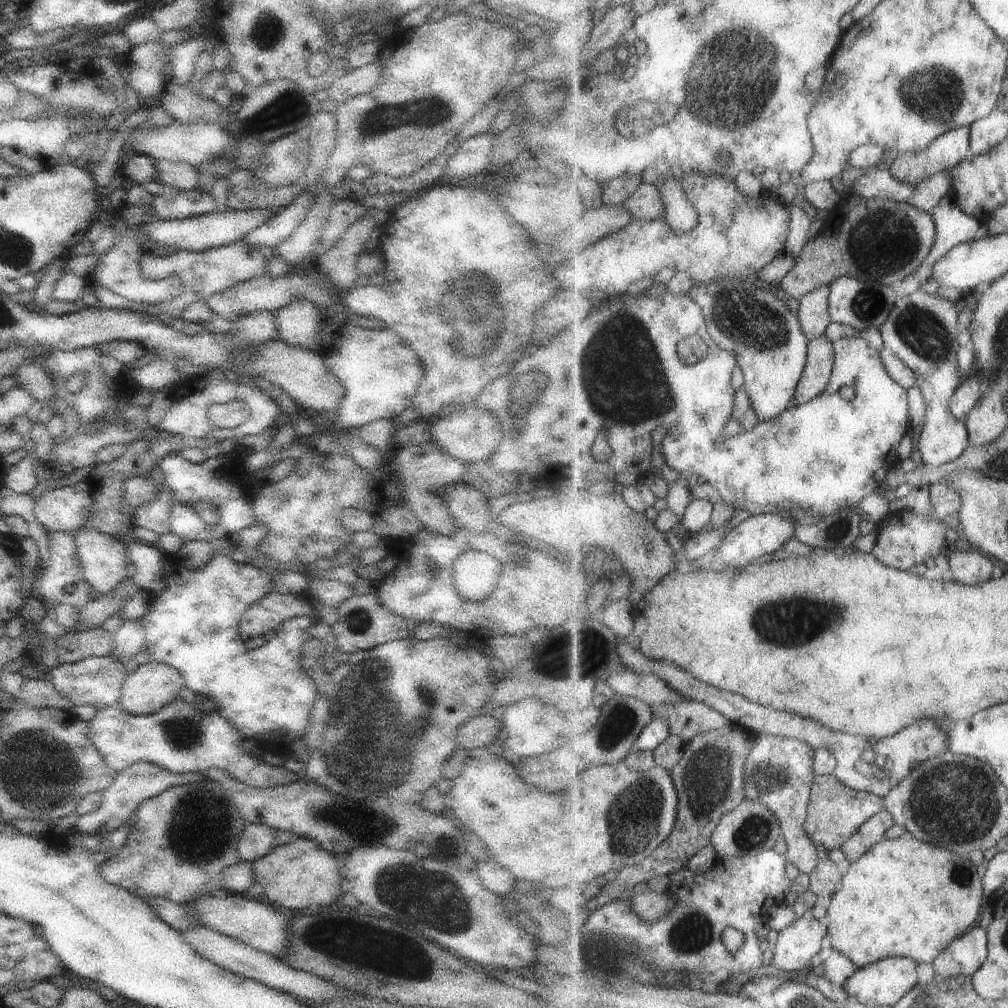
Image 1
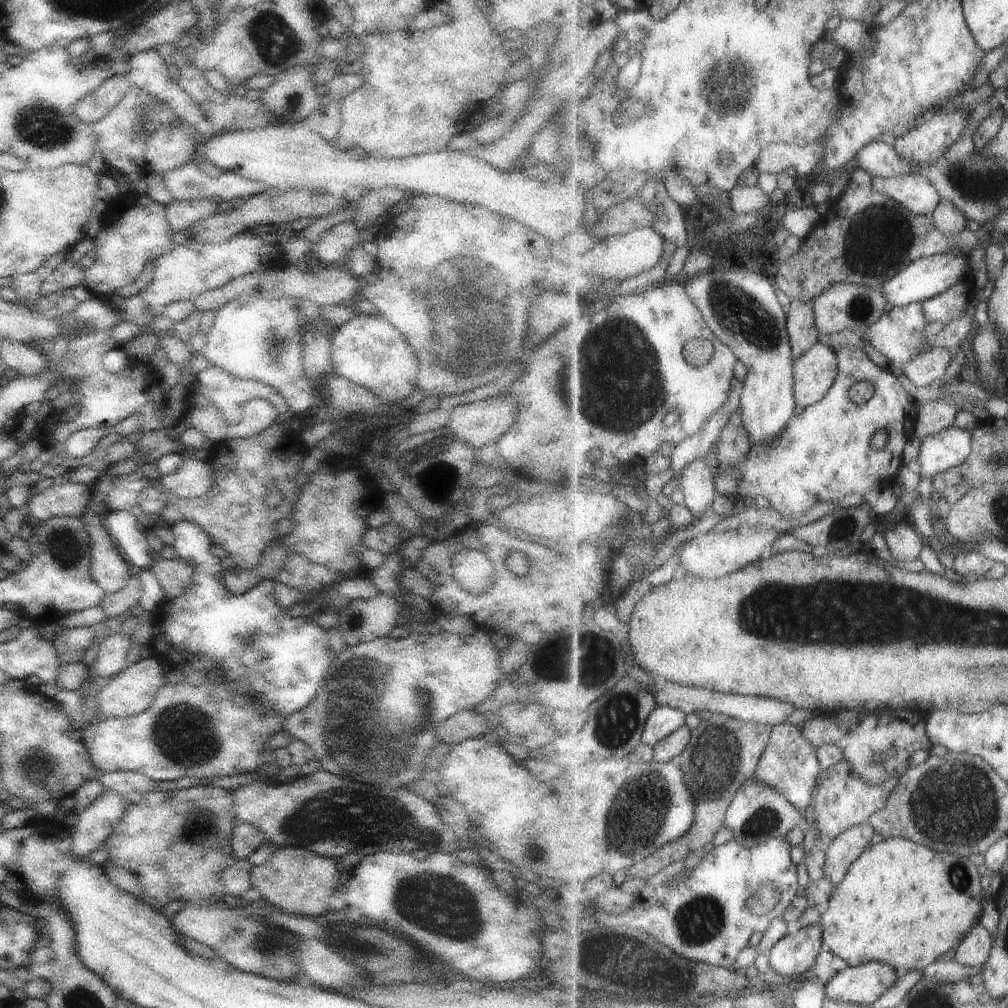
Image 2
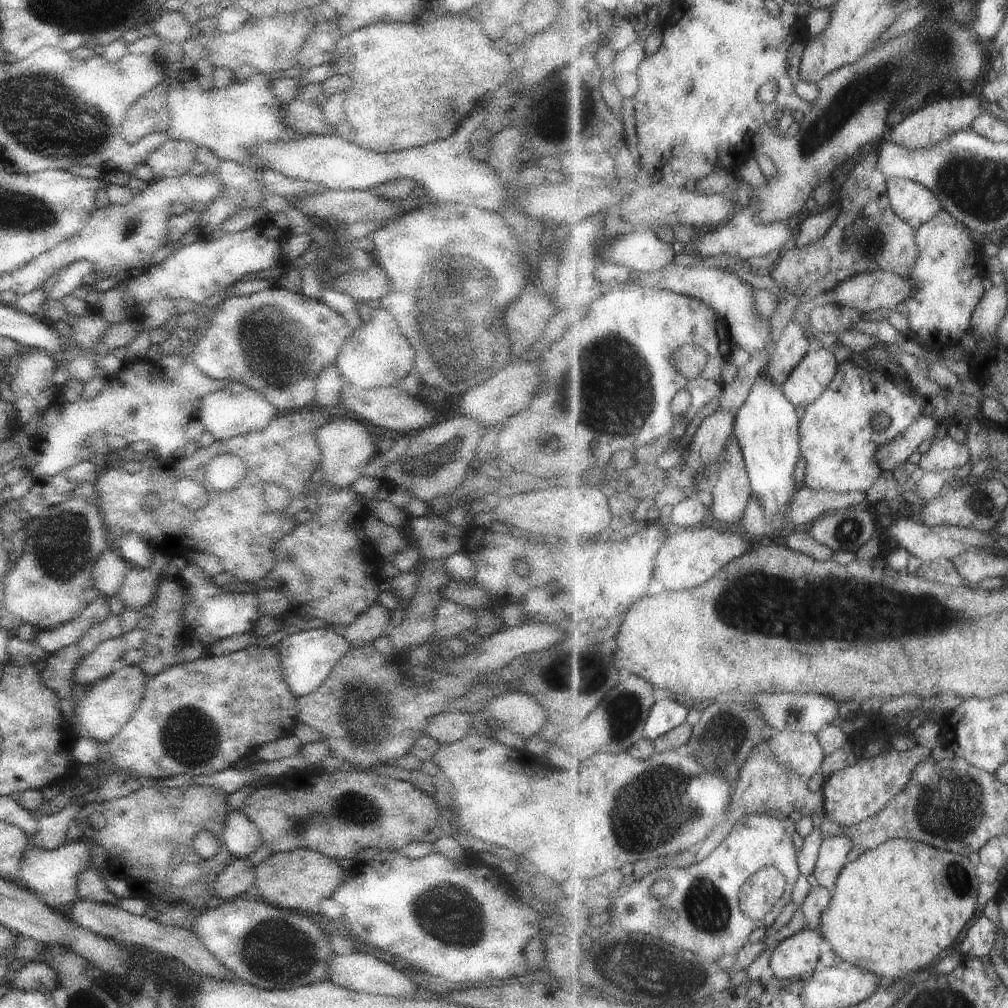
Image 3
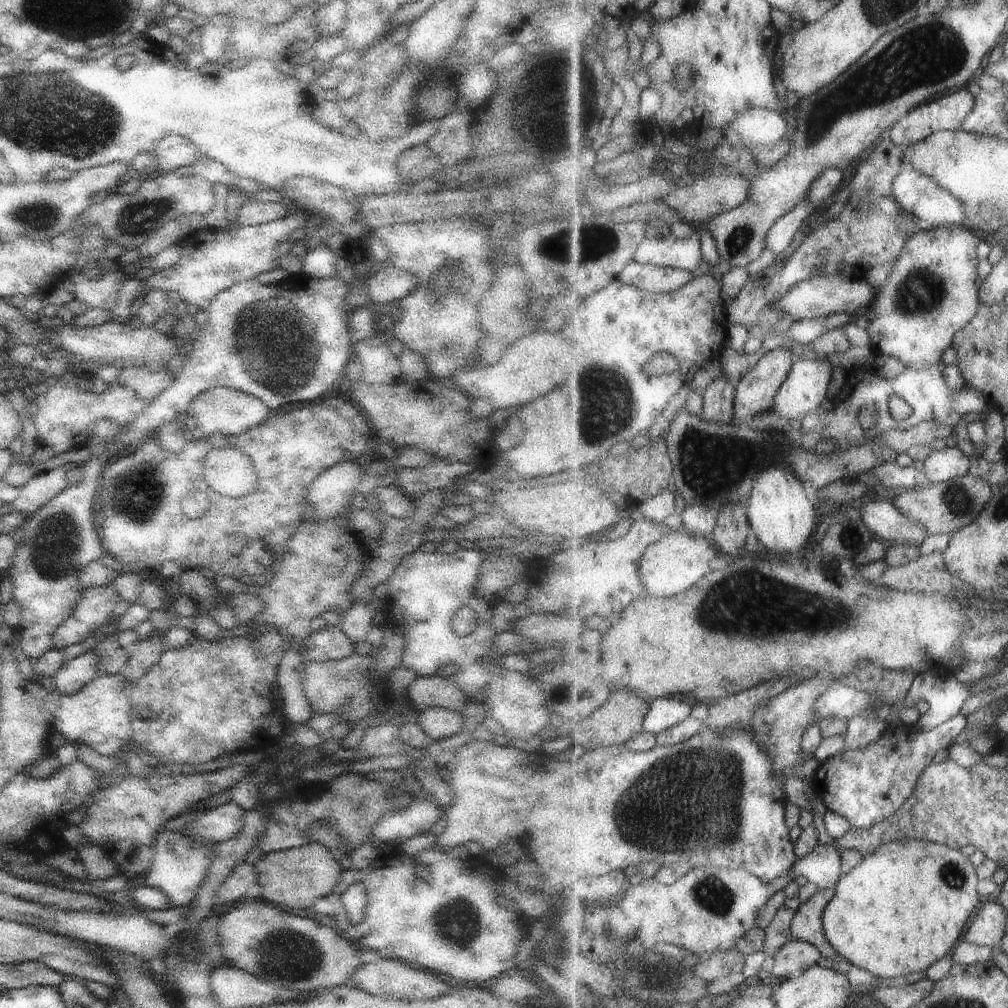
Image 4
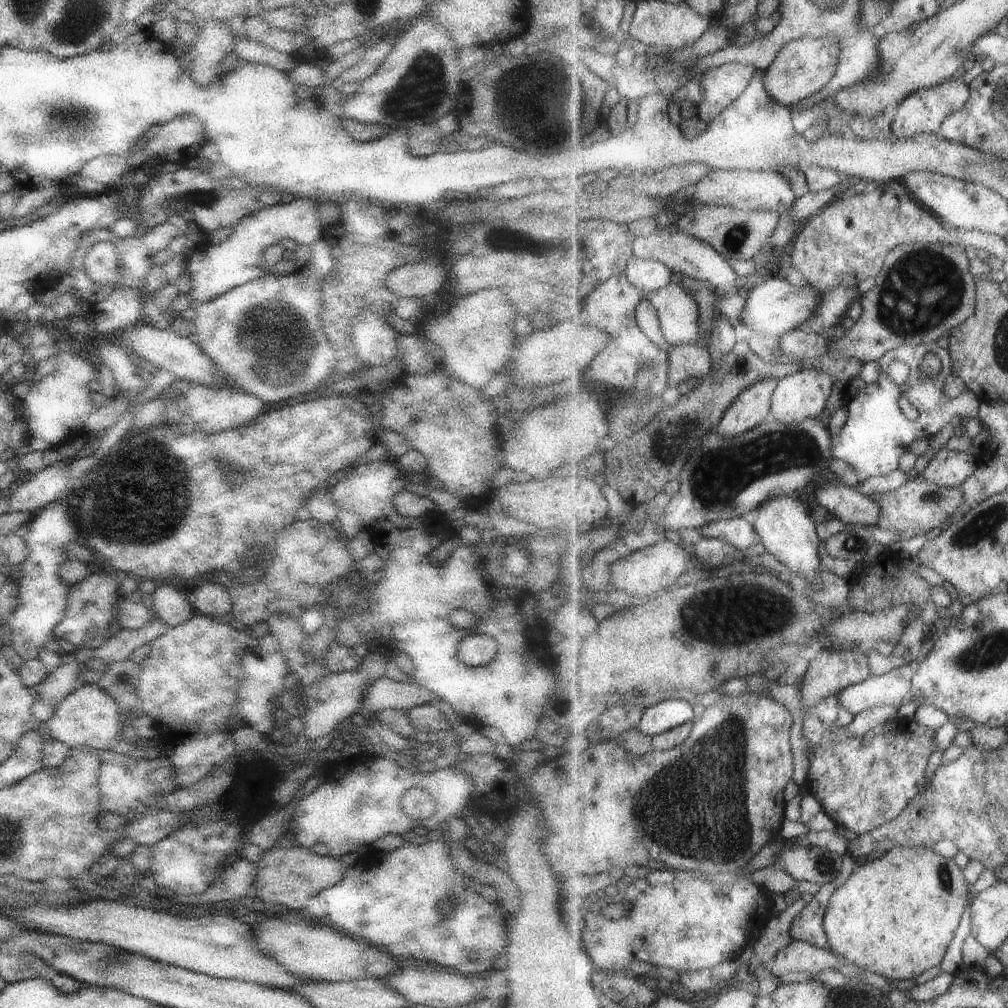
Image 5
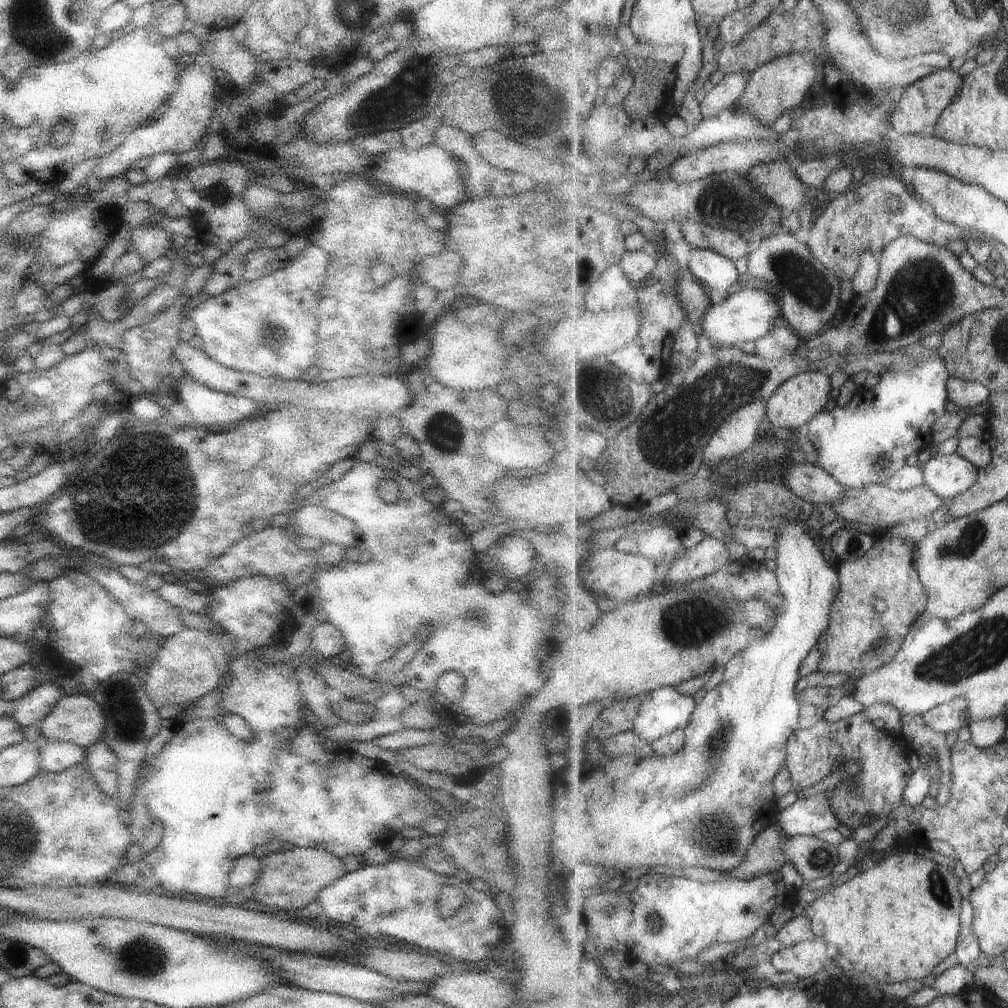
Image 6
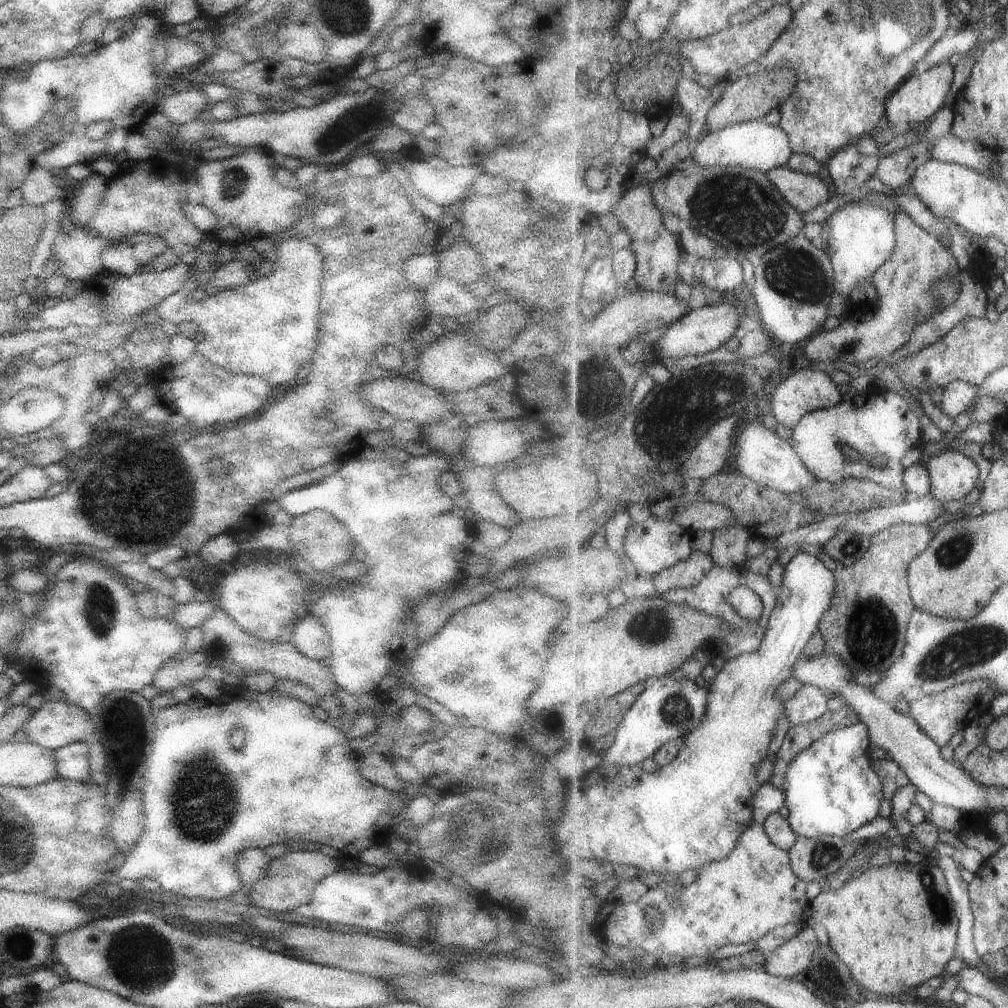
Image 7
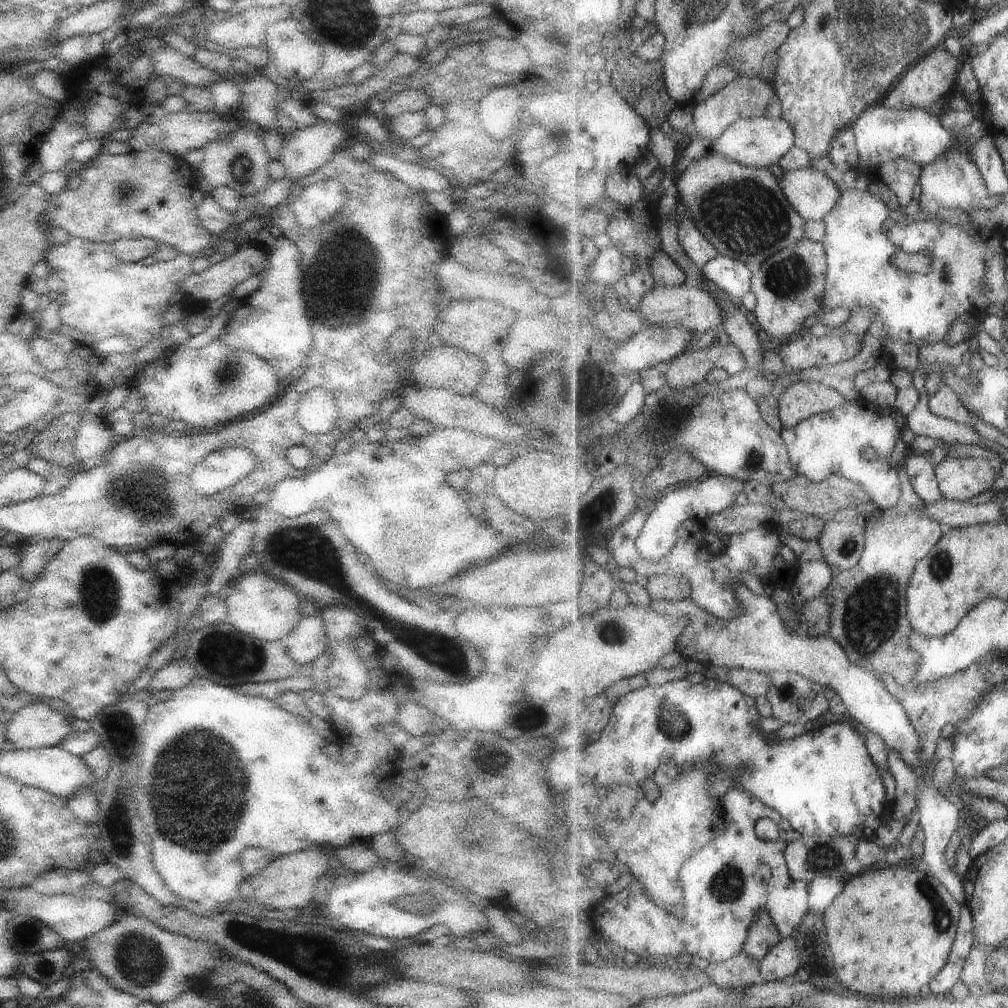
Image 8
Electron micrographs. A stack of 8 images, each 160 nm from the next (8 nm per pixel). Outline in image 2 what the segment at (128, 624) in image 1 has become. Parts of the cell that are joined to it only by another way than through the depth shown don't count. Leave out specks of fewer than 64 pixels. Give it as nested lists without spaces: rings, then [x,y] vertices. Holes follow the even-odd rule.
[[[125,633],[111,634],[105,640],[95,656],[93,672],[99,678],[116,676],[129,664],[129,640]]]

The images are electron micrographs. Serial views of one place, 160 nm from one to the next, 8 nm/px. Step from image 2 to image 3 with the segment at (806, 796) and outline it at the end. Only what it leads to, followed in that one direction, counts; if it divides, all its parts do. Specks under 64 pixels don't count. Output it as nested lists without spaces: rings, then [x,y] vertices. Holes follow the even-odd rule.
[[[774,731],[767,740],[772,756],[782,765],[786,765],[798,777],[802,777],[807,782],[821,770],[821,764],[825,760],[826,752],[819,742],[818,733],[801,731]]]

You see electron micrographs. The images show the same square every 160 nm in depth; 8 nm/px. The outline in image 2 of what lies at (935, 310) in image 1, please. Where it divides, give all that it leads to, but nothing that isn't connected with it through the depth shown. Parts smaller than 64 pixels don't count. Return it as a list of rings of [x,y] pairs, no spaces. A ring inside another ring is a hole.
[[[920,302],[907,304],[906,306],[893,307],[878,322],[869,326],[861,339],[865,344],[869,344],[885,356],[893,364],[903,367],[905,364],[915,360],[915,356],[926,353],[925,348],[933,345],[933,338],[925,336],[925,328],[930,322],[927,321],[926,314],[923,312],[923,306]],[[952,425],[935,436],[929,436],[921,444],[918,461],[923,467],[923,474],[927,472],[927,478],[933,482],[941,472],[963,464],[971,452],[971,431],[965,432]]]

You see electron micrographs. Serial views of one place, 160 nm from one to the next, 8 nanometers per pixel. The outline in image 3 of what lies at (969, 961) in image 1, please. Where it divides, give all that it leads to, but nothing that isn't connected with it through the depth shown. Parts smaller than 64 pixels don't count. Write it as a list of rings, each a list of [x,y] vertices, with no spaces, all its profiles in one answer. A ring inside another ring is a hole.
[[[980,915],[961,938],[959,952],[971,958],[989,956],[997,942],[998,926],[999,924],[995,924],[987,916]]]

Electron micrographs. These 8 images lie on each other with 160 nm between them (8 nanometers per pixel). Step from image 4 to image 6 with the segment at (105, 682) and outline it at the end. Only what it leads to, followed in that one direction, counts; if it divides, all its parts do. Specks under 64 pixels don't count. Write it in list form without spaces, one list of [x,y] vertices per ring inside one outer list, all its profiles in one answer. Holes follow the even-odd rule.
[[[87,693],[61,696],[51,712],[37,724],[40,728],[40,736],[44,739],[53,742],[70,742],[84,749],[103,739],[105,725],[103,712],[95,699]]]

